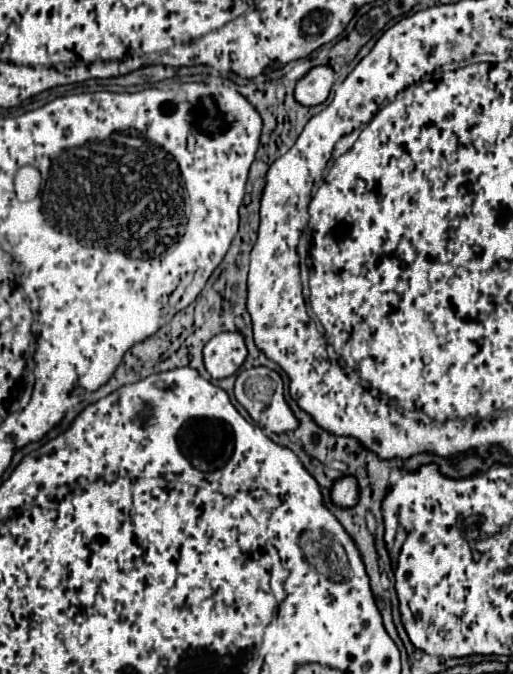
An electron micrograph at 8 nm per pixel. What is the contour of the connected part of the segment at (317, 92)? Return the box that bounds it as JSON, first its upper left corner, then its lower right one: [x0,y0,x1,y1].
[294,66,334,106]

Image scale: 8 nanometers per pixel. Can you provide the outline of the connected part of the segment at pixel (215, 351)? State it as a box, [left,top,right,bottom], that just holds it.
[204,332,246,380]

